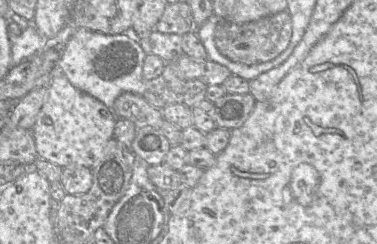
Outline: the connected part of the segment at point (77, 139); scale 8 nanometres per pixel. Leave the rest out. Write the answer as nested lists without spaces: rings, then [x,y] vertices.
[[[62,73],[55,75],[48,88],[47,98],[32,127],[38,158],[60,167],[84,166],[92,168],[102,157],[104,149],[114,137],[116,116],[111,109],[95,97],[77,89]]]

